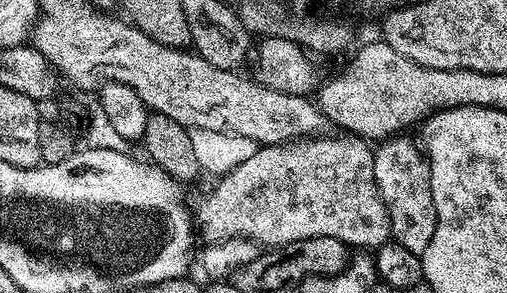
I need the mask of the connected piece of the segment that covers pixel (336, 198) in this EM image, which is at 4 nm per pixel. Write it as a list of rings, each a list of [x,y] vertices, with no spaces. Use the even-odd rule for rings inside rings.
[[[312,138],[301,146],[262,146],[259,147],[252,158],[244,158],[235,168],[230,169],[221,177],[222,180],[202,201],[198,204],[198,220],[196,228],[202,231],[202,236],[206,242],[219,242],[224,240],[246,240],[255,246],[261,246],[266,250],[283,248],[285,244],[300,242],[308,238],[340,238],[347,246],[354,244],[358,248],[370,248],[377,250],[380,245],[387,243],[391,239],[390,235],[390,215],[382,201],[380,190],[376,186],[376,174],[374,173],[374,148],[367,141],[361,138],[342,138],[346,140],[318,140],[322,138]]]

